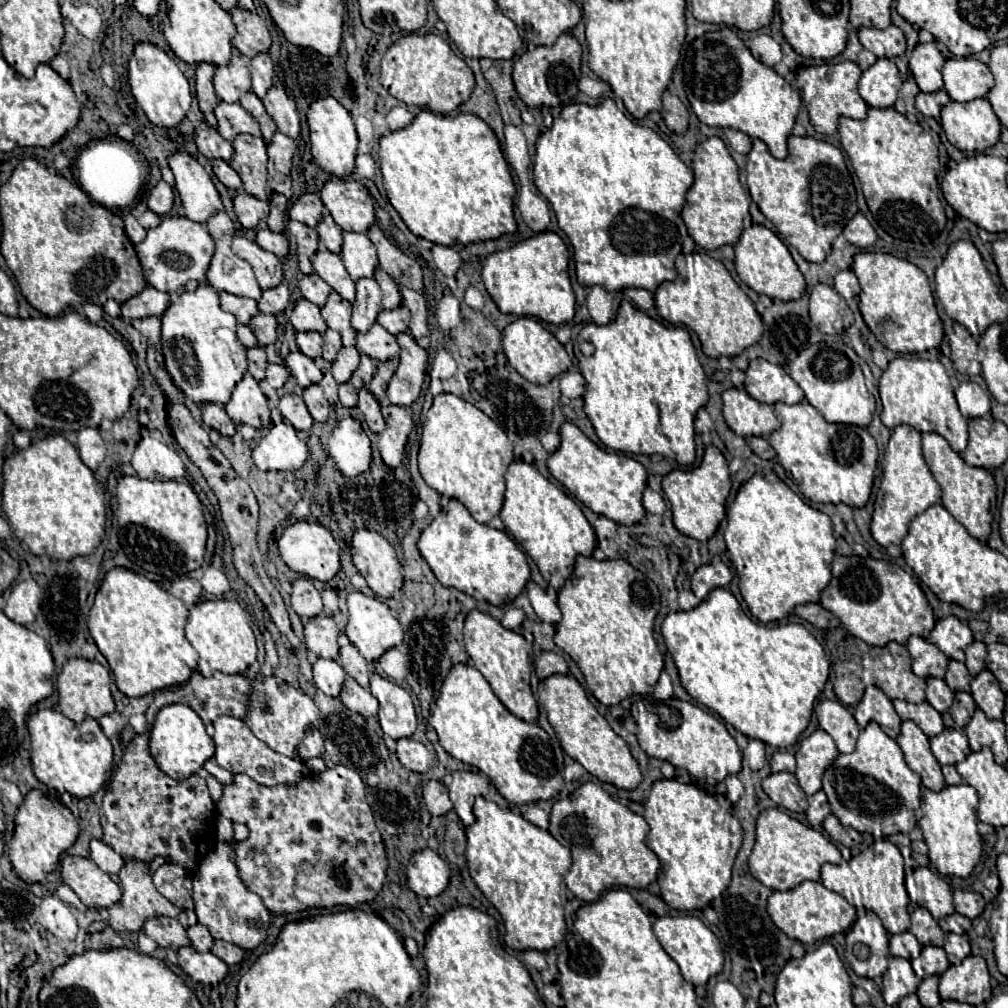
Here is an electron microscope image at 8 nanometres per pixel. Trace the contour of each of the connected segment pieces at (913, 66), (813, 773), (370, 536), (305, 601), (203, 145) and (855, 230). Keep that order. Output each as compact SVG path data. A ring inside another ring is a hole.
M934 42L916 44L910 56L910 72L922 92L936 92L944 88L942 74L940 74L944 62L946 58L938 52Z
M822 728L800 742L800 748L796 750L796 780L808 796L822 788L822 774L838 754L834 740Z
M370 530L354 532L352 560L376 596L392 598L402 588L404 580L398 556L380 534Z
M298 578L292 582L292 608L298 616L314 618L322 612L322 598L320 592L314 588L312 580Z
M202 122L196 130L196 146L206 158L220 158L228 162L232 158L232 144L224 140L216 128L210 128L206 122Z
M858 212L858 214L844 226L844 236L846 236L848 242L852 242L852 244L856 244L856 246L860 246L860 248L868 248L868 246L872 246L872 244L878 240L872 224L868 222L868 218L866 218L862 212Z

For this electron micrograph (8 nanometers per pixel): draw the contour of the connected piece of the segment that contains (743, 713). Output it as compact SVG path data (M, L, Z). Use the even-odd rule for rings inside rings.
M716 588L708 594L708 600L702 600L696 608L684 612L684 610L678 610L678 612L670 612L662 624L662 636L666 640L666 646L670 646L670 656L678 668L678 674L680 674L680 682L682 686L688 690L688 694L692 698L696 698L700 704L704 704L706 708L710 708L712 712L716 712L724 722L732 724L738 732L742 732L744 736L748 738L758 738L762 740L764 744L770 744L774 748L788 748L788 746L794 746L800 738L800 734L806 730L808 722L810 722L810 716L812 716L812 708L814 708L814 700L816 696L822 692L826 680L828 680L828 672L830 672L830 664L828 664L828 658L826 658L826 652L824 648L820 646L820 642L802 626L802 624L782 624L782 626L764 626L764 624L758 624L754 620L750 620L744 610L740 608L738 600L730 594L730 590L724 590L724 588Z

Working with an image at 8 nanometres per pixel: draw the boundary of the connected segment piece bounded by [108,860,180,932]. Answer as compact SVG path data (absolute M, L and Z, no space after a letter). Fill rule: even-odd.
M124 860L124 868L118 872L118 878L122 882L122 898L108 908L110 912L110 926L116 932L140 932L146 918L154 916L178 916L180 910L172 906L154 886L152 874L148 868L148 862L142 860Z

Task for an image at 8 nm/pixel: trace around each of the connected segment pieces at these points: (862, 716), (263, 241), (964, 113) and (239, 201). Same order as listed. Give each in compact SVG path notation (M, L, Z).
M868 686L866 688L862 700L854 706L854 718L860 724L860 728L864 728L870 720L878 722L880 728L894 740L900 734L902 720L894 710L892 700L878 686Z
M266 226L260 228L260 232L256 236L256 244L260 244L260 248L272 252L278 258L284 258L288 254L288 240L286 240L286 236L278 234L278 232L272 232Z
M986 98L972 102L948 102L942 108L942 128L958 150L986 150L1000 138L1000 120Z
M240 192L234 198L234 208L236 208L236 216L244 228L256 228L268 216L268 202L262 202L246 192Z

